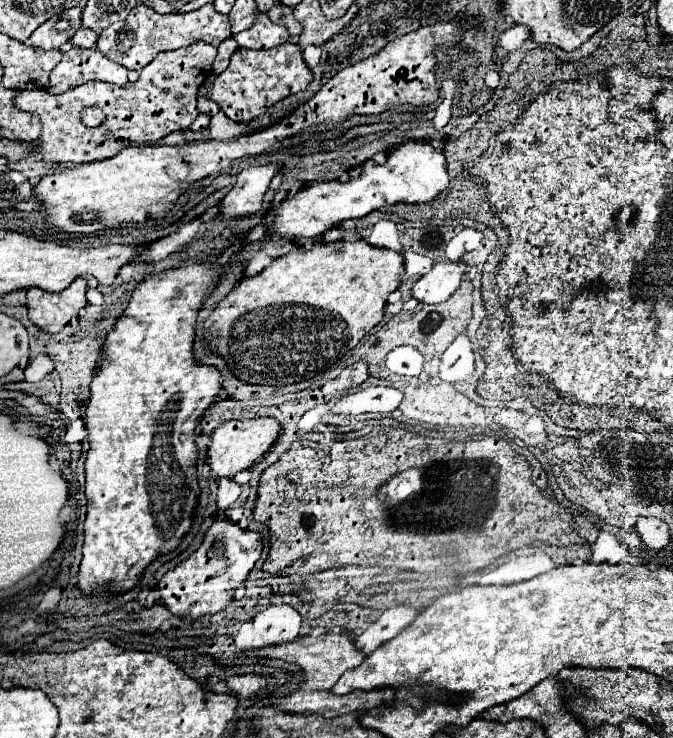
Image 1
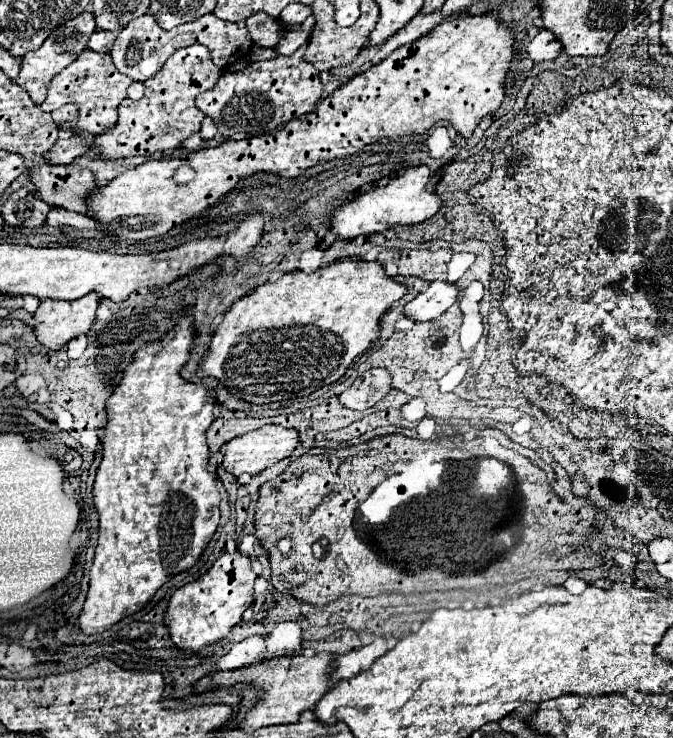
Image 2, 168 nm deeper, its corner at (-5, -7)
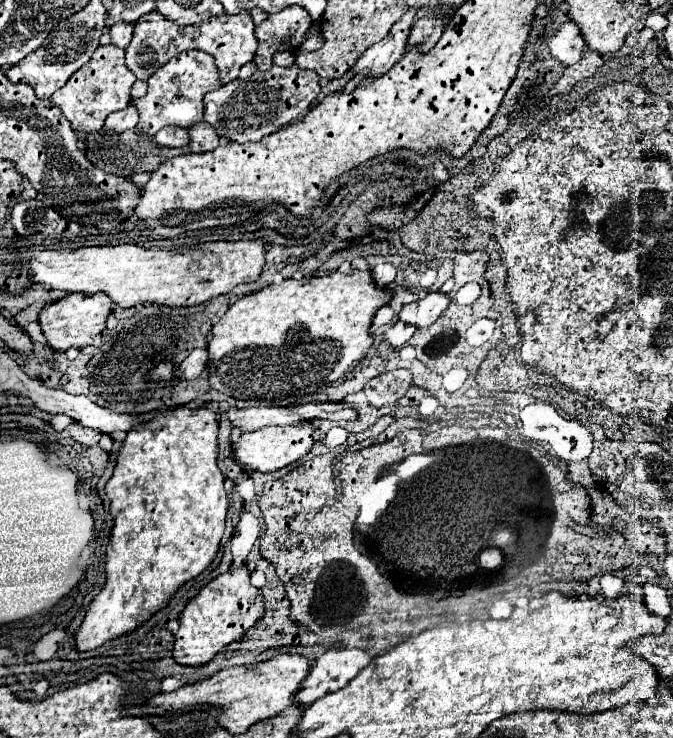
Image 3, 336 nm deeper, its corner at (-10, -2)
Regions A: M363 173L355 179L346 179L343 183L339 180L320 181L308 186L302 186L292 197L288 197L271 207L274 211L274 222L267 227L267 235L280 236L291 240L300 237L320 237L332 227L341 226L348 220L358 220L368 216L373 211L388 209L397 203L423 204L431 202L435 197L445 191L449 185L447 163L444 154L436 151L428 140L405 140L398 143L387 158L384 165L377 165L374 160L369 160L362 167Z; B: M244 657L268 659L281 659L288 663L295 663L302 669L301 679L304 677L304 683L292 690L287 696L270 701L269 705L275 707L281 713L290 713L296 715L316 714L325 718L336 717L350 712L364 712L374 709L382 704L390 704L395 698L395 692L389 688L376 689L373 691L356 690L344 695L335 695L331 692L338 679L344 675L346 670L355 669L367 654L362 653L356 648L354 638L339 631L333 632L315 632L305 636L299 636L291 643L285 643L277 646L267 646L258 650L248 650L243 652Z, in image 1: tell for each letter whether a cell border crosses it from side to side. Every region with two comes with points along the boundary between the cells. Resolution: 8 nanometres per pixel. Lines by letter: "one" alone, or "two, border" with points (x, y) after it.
A: one
B: one

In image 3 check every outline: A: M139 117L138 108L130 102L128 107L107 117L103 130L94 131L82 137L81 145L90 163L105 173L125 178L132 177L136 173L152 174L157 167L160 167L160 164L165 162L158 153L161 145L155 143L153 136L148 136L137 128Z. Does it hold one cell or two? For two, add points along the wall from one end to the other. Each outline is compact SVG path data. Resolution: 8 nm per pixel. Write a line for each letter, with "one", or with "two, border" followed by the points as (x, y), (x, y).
A: two, border (136, 128), (129, 128), (123, 131), (103, 130)

